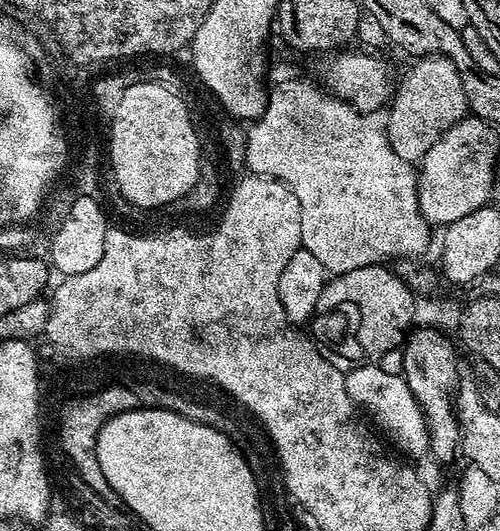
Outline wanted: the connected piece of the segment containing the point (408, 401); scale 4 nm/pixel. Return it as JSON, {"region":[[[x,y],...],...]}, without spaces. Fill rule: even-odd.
{"region":[[[363,363],[345,373],[345,390],[354,406],[363,409],[370,419],[409,457],[421,457],[430,452],[430,435],[425,413],[407,387],[404,376],[389,373],[375,365]]]}

